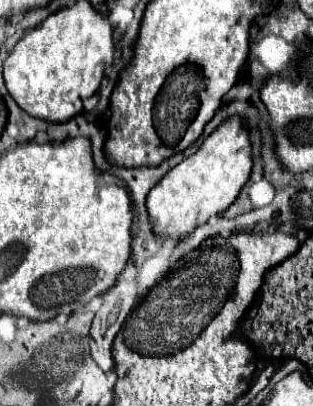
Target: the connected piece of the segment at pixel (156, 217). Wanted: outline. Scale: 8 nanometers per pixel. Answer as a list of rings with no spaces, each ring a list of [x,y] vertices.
[[[230,116],[222,122],[192,154],[186,156],[178,166],[168,170],[162,180],[150,190],[146,206],[148,218],[154,222],[156,236],[178,236],[186,238],[192,230],[204,224],[210,216],[222,214],[240,194],[248,182],[252,170],[252,144],[250,132],[242,126],[240,116]]]

